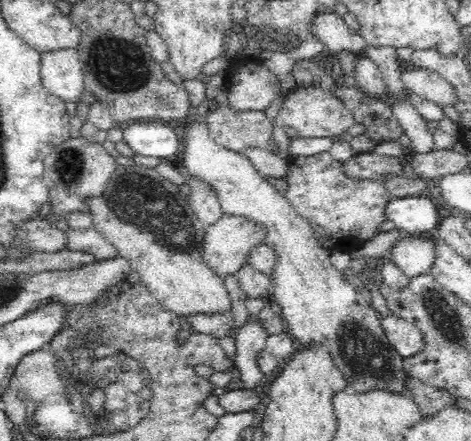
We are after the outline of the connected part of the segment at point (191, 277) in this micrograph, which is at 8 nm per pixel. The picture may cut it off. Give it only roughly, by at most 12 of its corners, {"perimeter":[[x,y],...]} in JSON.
{"perimeter":[[118,165],[95,229],[178,316],[225,315],[206,225],[157,169]]}

